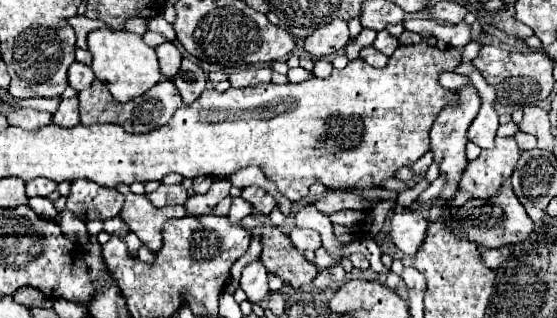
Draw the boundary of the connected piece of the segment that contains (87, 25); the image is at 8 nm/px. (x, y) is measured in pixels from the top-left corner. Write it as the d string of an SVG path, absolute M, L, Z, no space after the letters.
M72 16L68 22L76 32L76 46L80 46L80 48L86 48L86 36L90 32L106 28L106 24L103 24L101 20L90 20L86 16Z

